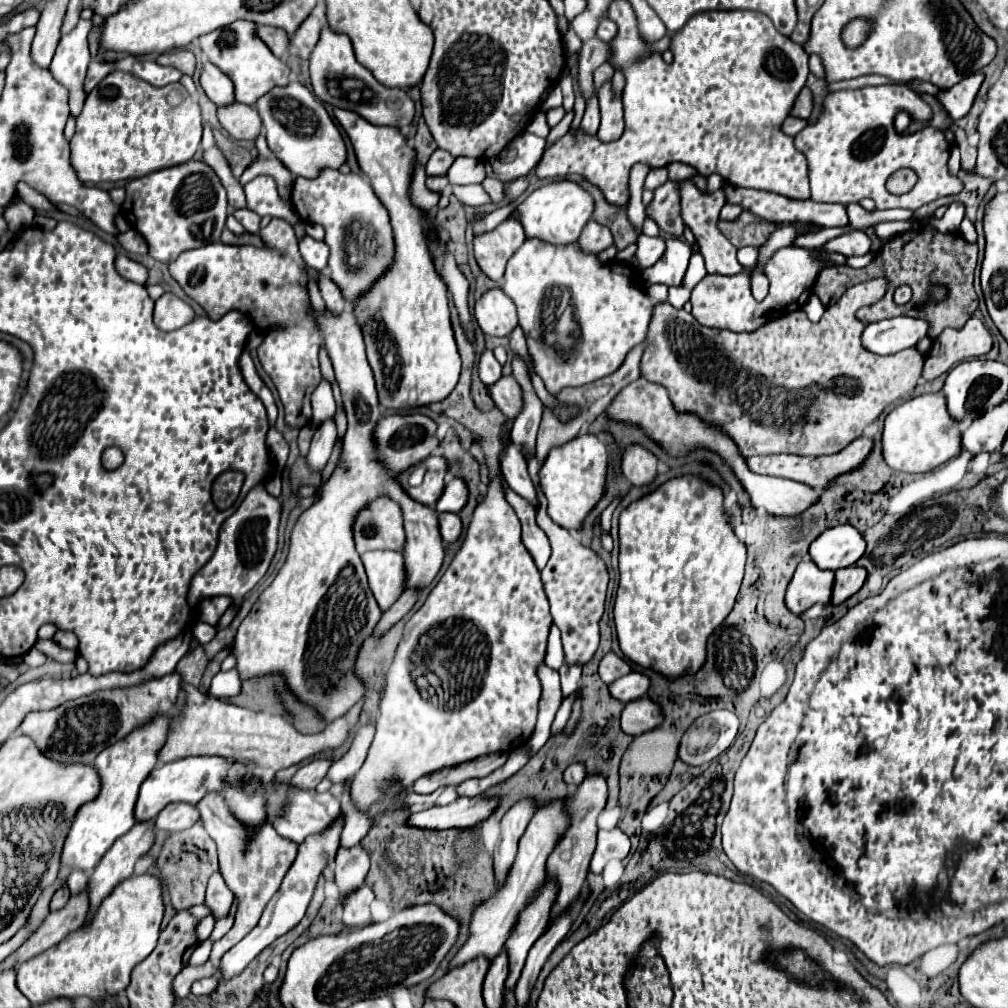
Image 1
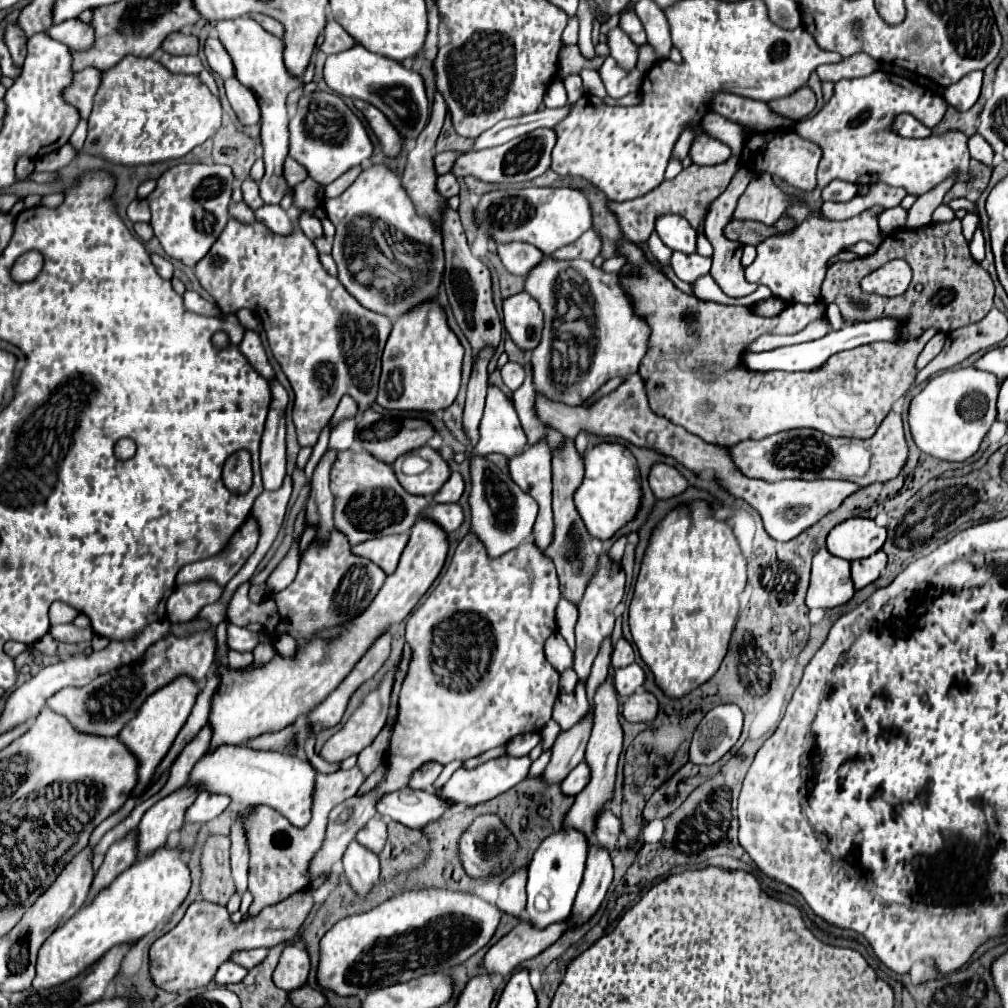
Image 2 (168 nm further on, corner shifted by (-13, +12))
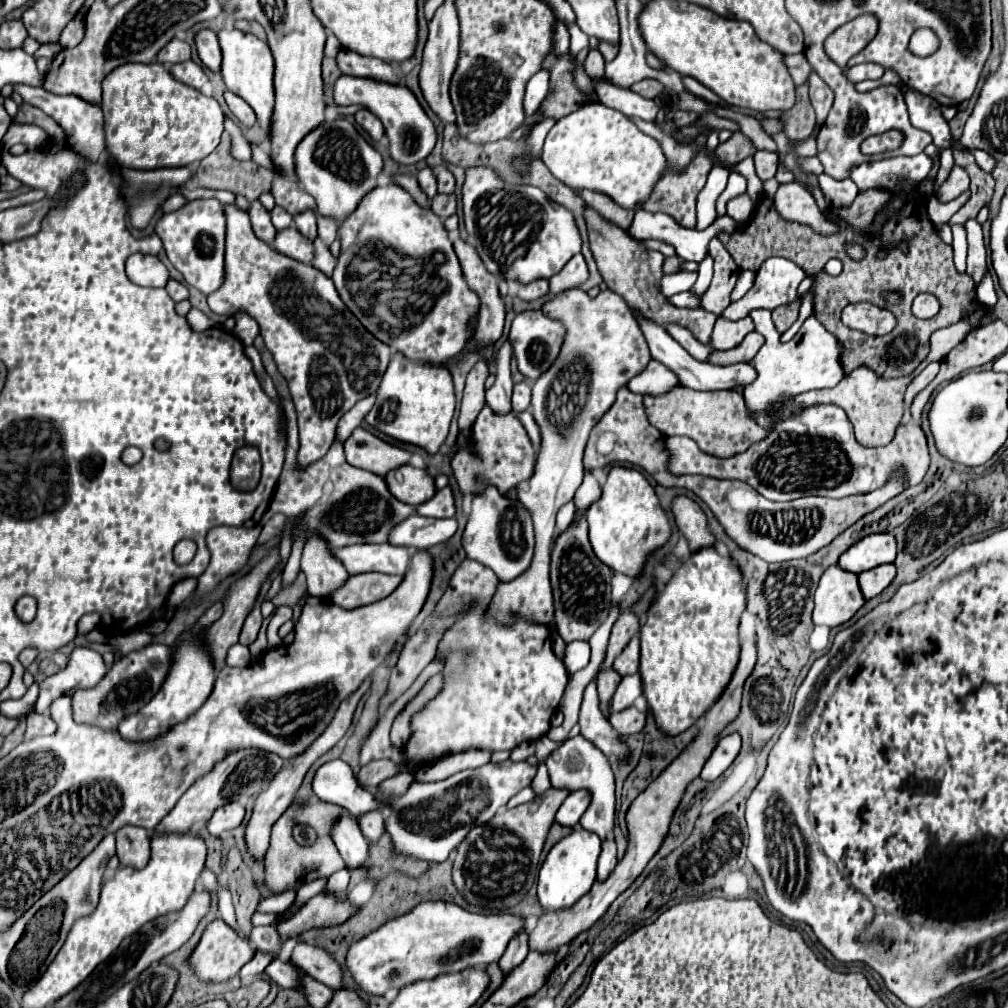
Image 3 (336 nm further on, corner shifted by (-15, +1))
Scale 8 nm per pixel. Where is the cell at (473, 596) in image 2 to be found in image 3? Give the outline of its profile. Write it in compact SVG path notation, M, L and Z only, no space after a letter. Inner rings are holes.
M466 558L452 574L444 596L436 604L432 612L434 618L458 618L458 622L454 622L438 642L434 660L442 662L440 676L444 680L444 686L412 716L412 734L404 746L408 760L418 758L418 762L434 762L448 754L468 750L512 750L522 742L534 742L542 738L550 730L550 718L556 712L566 690L568 672L552 652L548 626L528 622L522 616L516 616L512 624L502 624L488 614L498 584L500 580L492 570Z

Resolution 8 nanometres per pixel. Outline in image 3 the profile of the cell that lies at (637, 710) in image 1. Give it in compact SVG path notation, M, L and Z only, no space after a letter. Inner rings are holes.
M630 706L628 710L614 712L610 716L610 724L618 734L626 734L626 736L628 734L638 734L638 732L642 732L642 728L646 724L646 714L636 710L634 706Z

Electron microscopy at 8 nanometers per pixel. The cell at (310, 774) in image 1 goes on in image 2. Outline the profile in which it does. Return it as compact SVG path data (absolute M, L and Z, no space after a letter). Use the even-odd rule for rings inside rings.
M396 661L396 665L382 677L380 685L366 695L366 699L360 703L360 707L354 711L354 715L344 723L344 727L342 727L338 733L334 733L334 735L324 743L320 755L322 755L326 761L330 761L330 763L340 763L340 761L344 761L344 759L350 757L350 755L360 753L360 751L362 751L364 747L368 747L368 745L376 739L376 735L382 731L382 727L386 725L386 717L388 717L388 703L390 703L390 693L392 693L392 685L394 685L394 675L396 675L398 663L400 663L400 661Z

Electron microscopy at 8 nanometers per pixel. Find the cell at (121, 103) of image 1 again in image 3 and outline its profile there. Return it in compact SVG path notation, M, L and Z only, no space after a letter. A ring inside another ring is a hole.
M122 64L102 82L108 154L124 168L154 170L190 166L206 158L222 136L224 112L214 98L172 78L164 64Z

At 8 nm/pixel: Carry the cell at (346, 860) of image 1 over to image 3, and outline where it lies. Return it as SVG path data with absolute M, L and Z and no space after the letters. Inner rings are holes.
M372 812L372 814L360 816L358 824L360 824L360 830L362 830L364 838L366 838L370 844L376 844L376 842L380 840L380 836L386 832L384 816L382 816L380 812Z

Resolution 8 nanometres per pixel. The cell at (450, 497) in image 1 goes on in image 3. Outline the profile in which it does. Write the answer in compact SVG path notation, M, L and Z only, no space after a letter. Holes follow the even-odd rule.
M450 486L438 490L428 502L420 504L416 512L420 516L430 516L430 518L452 518L456 508L454 508L454 496L452 496Z

